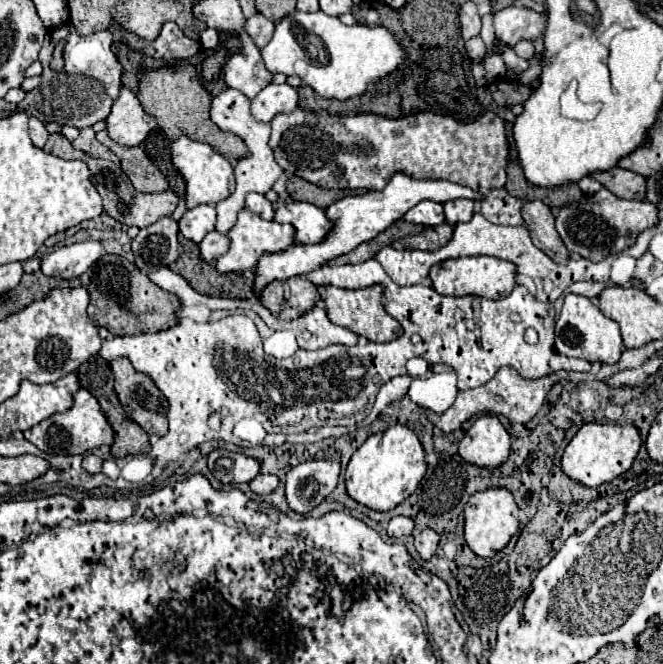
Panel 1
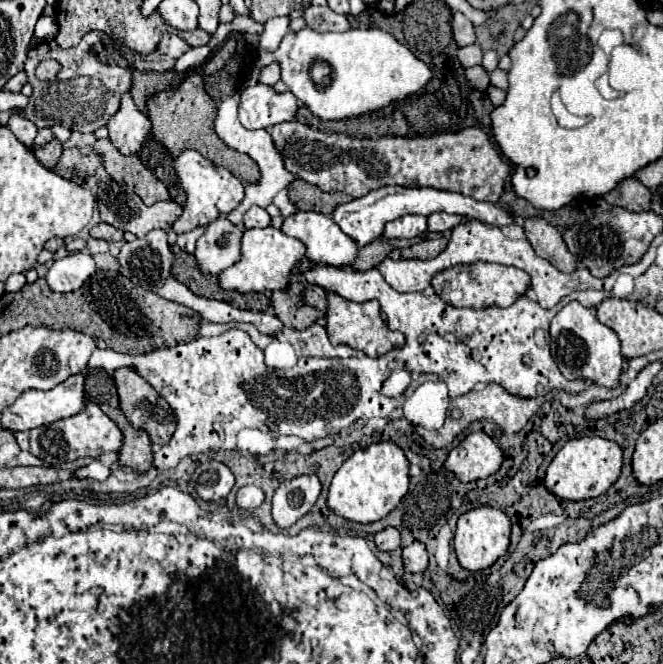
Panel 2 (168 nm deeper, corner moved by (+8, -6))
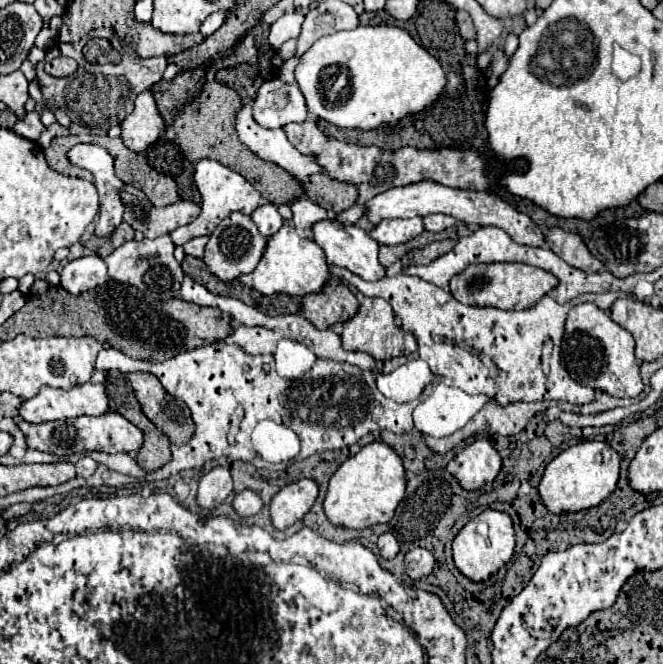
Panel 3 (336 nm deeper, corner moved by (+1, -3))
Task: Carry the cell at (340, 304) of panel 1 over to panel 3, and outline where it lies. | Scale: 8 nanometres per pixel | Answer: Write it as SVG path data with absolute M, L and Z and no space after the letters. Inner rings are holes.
M348 285L348 287L360 299L360 307L358 307L358 313L344 323L344 331L340 335L342 337L342 347L346 351L366 351L376 361L388 361L392 357L404 355L402 351L406 332L401 327L394 325L394 313L392 313L392 307L388 305L388 301L374 299L374 297L364 297L364 295L358 293L356 287L352 287L352 285Z

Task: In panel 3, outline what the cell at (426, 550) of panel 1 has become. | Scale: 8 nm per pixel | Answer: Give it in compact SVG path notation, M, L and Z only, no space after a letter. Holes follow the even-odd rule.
M416 547L416 549L412 549L412 551L406 553L404 567L406 567L406 573L412 579L426 577L434 569L434 555L432 555L432 551L428 551L424 547Z

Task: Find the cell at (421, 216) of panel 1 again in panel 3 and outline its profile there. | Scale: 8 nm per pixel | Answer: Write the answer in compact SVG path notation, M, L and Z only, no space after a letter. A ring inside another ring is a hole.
M410 217L410 219L384 219L380 225L376 225L370 233L370 237L382 245L398 245L404 241L410 241L418 237L424 231L422 217Z

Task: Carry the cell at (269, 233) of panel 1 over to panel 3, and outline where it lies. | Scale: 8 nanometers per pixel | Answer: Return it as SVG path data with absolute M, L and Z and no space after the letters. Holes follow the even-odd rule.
M282 225L278 233L268 237L266 249L258 267L252 273L240 275L238 281L264 295L286 293L286 295L302 297L322 289L322 285L328 281L328 263L318 243L314 243L312 239L300 237L292 225Z

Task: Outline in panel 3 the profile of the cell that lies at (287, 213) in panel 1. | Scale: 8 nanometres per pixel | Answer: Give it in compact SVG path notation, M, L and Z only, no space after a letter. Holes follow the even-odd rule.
M328 217L312 225L312 239L324 249L328 265L344 267L366 281L376 281L384 277L384 267L378 263L378 243L364 229L356 225L342 225L336 217Z

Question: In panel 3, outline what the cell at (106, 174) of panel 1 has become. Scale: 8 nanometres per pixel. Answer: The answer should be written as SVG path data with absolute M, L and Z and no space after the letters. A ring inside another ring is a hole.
M132 185L122 187L120 199L124 203L124 221L150 239L172 233L180 225L192 223L200 213L200 207L196 203L184 199L158 209L140 189Z

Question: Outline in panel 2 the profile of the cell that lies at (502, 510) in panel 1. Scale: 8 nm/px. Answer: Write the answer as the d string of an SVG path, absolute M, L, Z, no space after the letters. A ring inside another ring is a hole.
M481 506L481 508L465 512L457 522L455 540L453 540L453 548L455 548L459 564L469 572L489 568L491 564L495 564L507 552L509 532L511 532L509 518L505 516L503 510L499 510L495 506Z

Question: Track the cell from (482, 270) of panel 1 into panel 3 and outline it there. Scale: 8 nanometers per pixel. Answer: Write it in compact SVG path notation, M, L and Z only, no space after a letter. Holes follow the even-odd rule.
M478 263L468 265L460 275L452 277L450 293L460 303L476 307L498 307L498 309L528 309L540 301L542 295L552 291L558 285L556 277L548 271L524 265L524 263Z

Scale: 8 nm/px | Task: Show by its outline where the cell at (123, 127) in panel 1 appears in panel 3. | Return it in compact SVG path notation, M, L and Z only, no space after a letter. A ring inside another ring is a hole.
M144 91L136 97L134 111L120 123L122 141L134 153L145 152L162 133L164 121L158 115L152 91Z

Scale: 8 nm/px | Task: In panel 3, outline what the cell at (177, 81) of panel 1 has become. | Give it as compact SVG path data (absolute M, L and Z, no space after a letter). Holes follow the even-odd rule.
M208 75L204 89L200 91L200 95L182 105L180 109L176 109L176 117L174 123L170 127L166 127L166 137L170 141L174 141L182 153L186 155L186 159L190 163L196 163L204 157L208 159L216 159L222 165L230 167L232 171L238 171L242 177L246 177L256 191L260 191L260 195L274 203L286 203L292 201L298 193L304 193L300 183L296 179L292 179L284 169L280 169L274 163L268 163L264 159L258 159L258 155L254 155L248 147L244 147L240 143L240 139L236 137L236 129L234 129L234 113L240 107L240 97L236 95L234 89L218 83L212 75Z

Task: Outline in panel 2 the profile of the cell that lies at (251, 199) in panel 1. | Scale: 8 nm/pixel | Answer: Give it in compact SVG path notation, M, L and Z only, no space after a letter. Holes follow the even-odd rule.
M253 206L247 210L243 224L245 224L245 228L267 228L271 224L271 216L267 214L267 210Z

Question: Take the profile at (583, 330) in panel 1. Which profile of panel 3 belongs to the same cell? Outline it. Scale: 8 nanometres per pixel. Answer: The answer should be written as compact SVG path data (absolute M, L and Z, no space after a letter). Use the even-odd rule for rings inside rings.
M580 303L568 311L562 337L562 363L576 383L602 389L612 397L638 397L644 389L634 357L634 337L594 303Z

